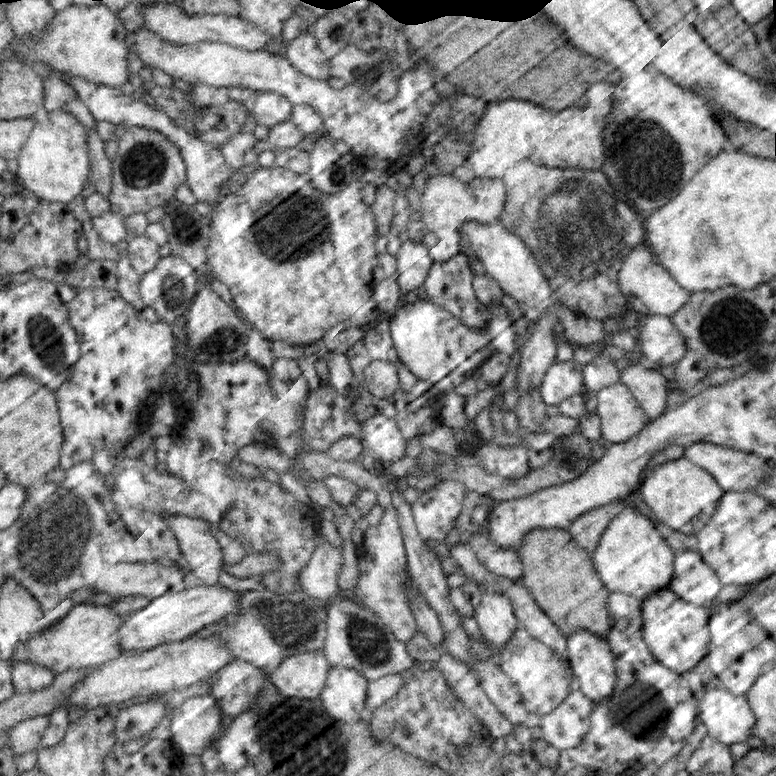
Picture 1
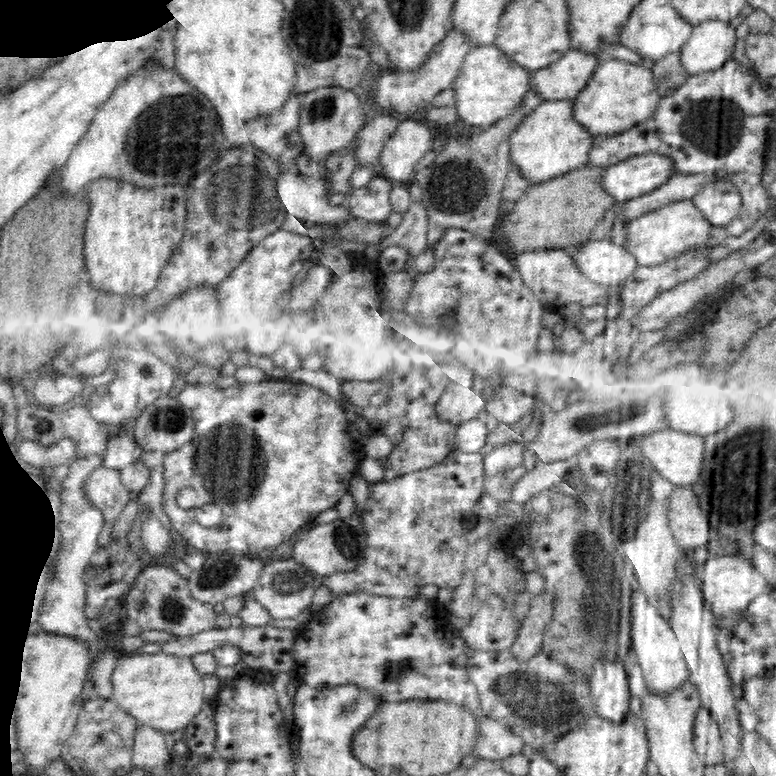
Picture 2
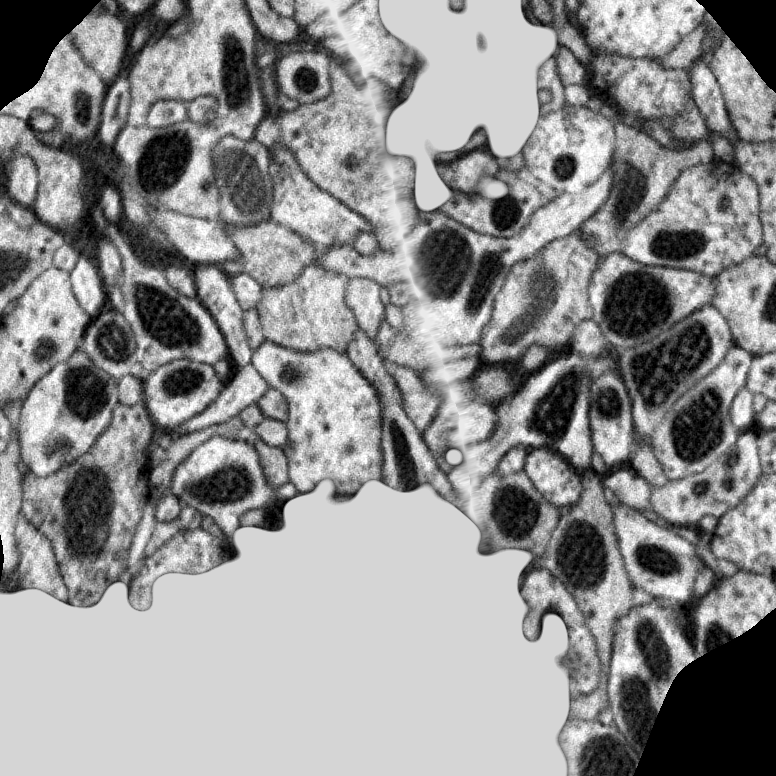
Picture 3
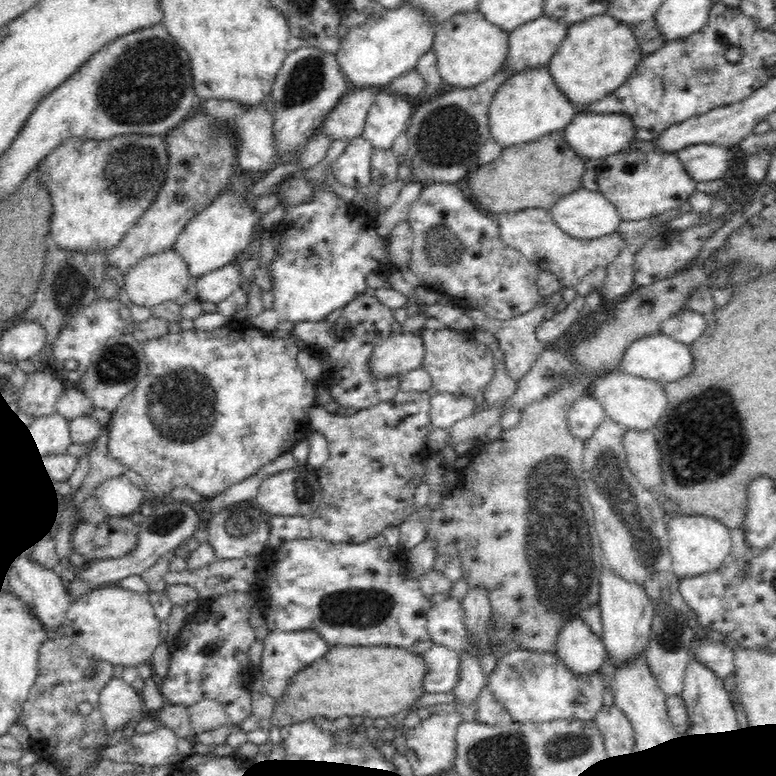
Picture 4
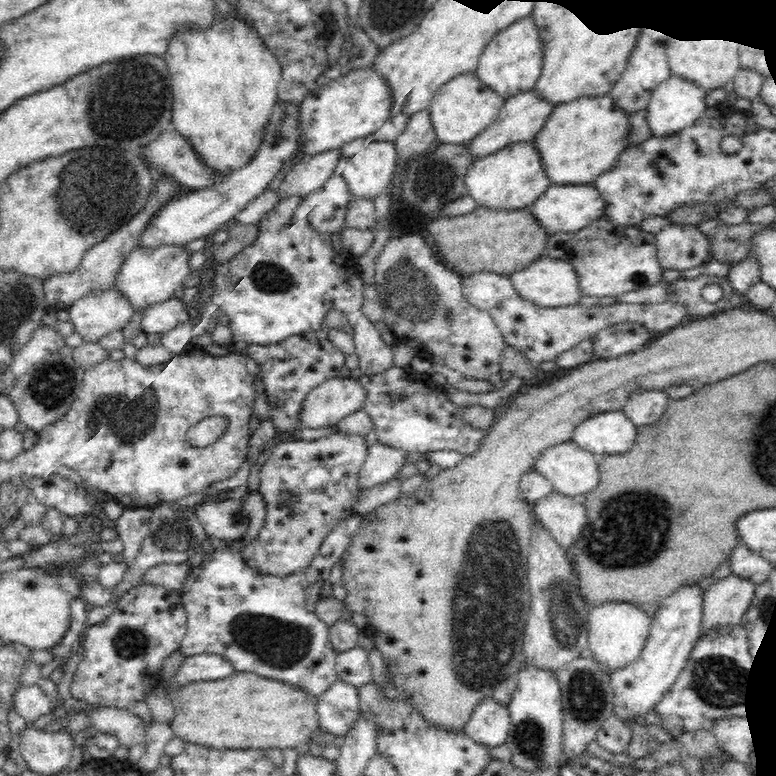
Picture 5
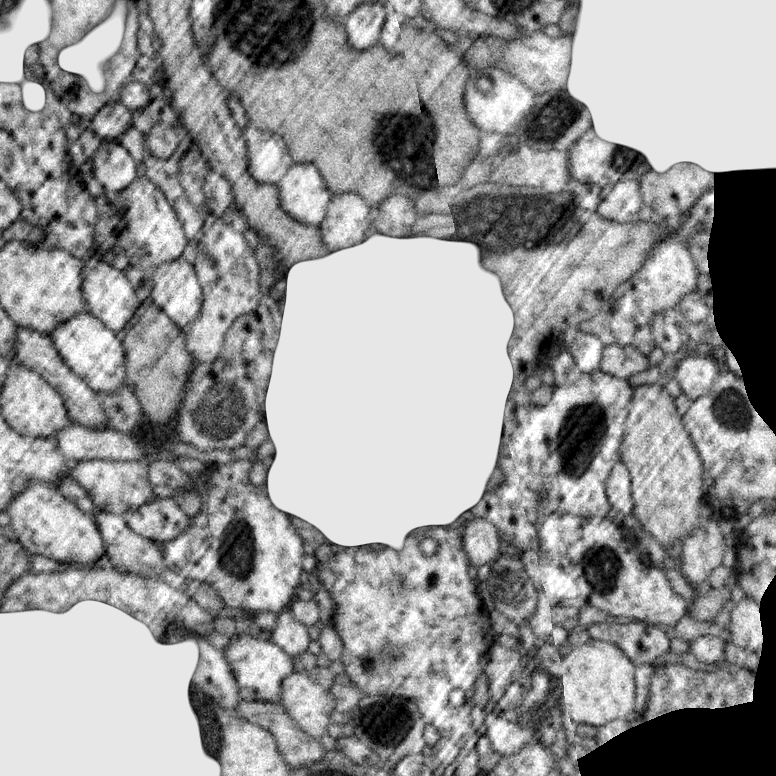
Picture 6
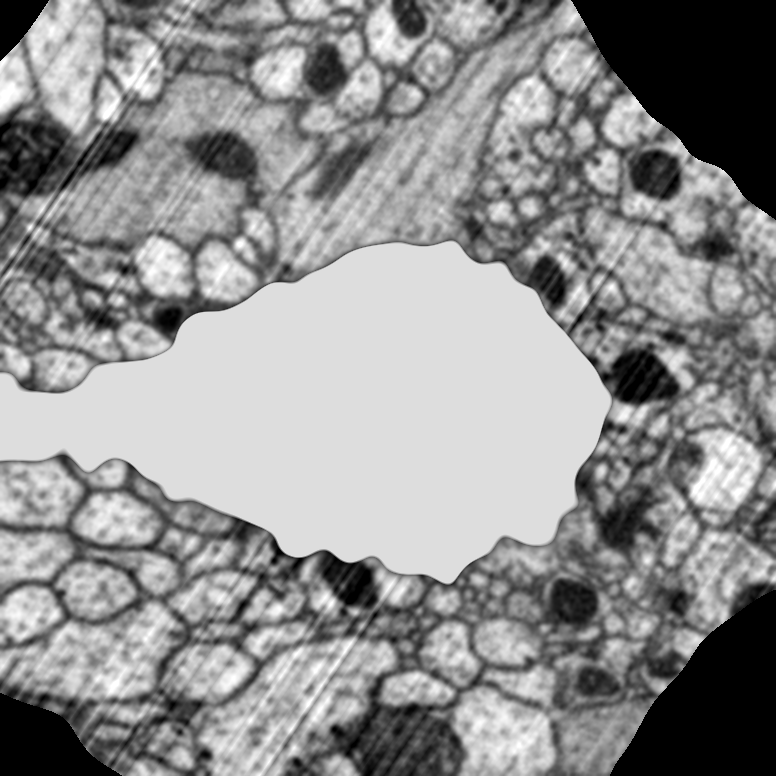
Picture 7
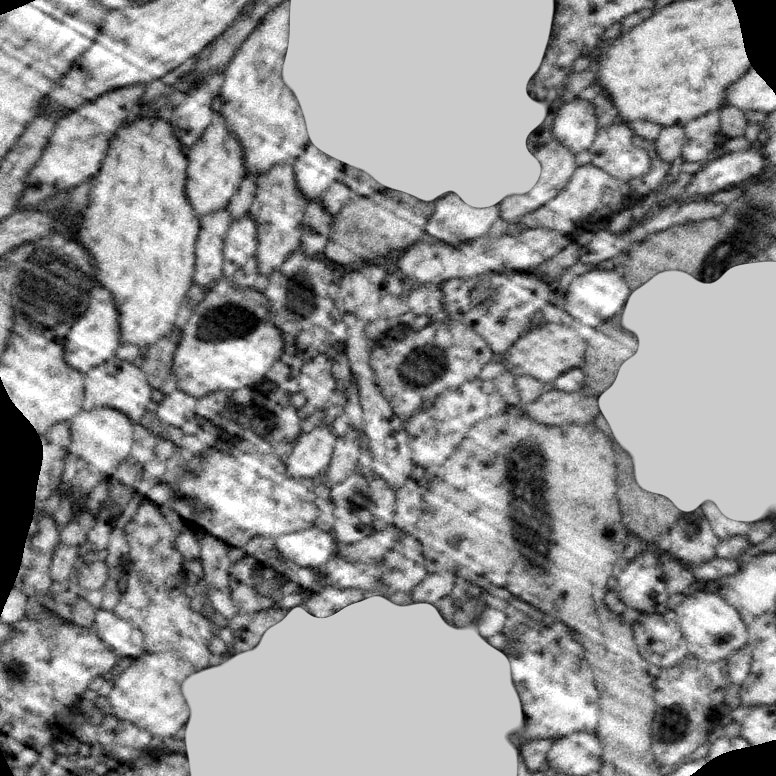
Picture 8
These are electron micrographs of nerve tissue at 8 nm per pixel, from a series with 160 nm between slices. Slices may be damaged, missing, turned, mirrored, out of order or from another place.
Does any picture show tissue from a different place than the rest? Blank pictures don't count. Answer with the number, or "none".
3

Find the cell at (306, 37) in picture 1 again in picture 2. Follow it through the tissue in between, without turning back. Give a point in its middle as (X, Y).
(63, 454)

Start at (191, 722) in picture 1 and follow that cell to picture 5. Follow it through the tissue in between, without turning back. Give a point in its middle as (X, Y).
(618, 632)

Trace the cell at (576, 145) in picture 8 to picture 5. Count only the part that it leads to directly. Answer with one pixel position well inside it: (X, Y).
(678, 246)

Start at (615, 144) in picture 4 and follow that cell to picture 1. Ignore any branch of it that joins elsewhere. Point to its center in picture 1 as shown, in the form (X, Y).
(590, 658)

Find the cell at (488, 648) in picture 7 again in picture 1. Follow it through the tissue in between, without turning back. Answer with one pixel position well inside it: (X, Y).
(449, 209)

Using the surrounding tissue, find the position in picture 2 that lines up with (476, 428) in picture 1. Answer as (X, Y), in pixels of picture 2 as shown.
(427, 285)

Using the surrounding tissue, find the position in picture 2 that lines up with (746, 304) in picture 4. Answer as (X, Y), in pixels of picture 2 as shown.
(753, 355)

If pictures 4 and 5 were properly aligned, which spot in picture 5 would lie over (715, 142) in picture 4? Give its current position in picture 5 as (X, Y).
(700, 231)

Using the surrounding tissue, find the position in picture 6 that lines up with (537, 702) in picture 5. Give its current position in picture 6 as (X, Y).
(577, 160)

